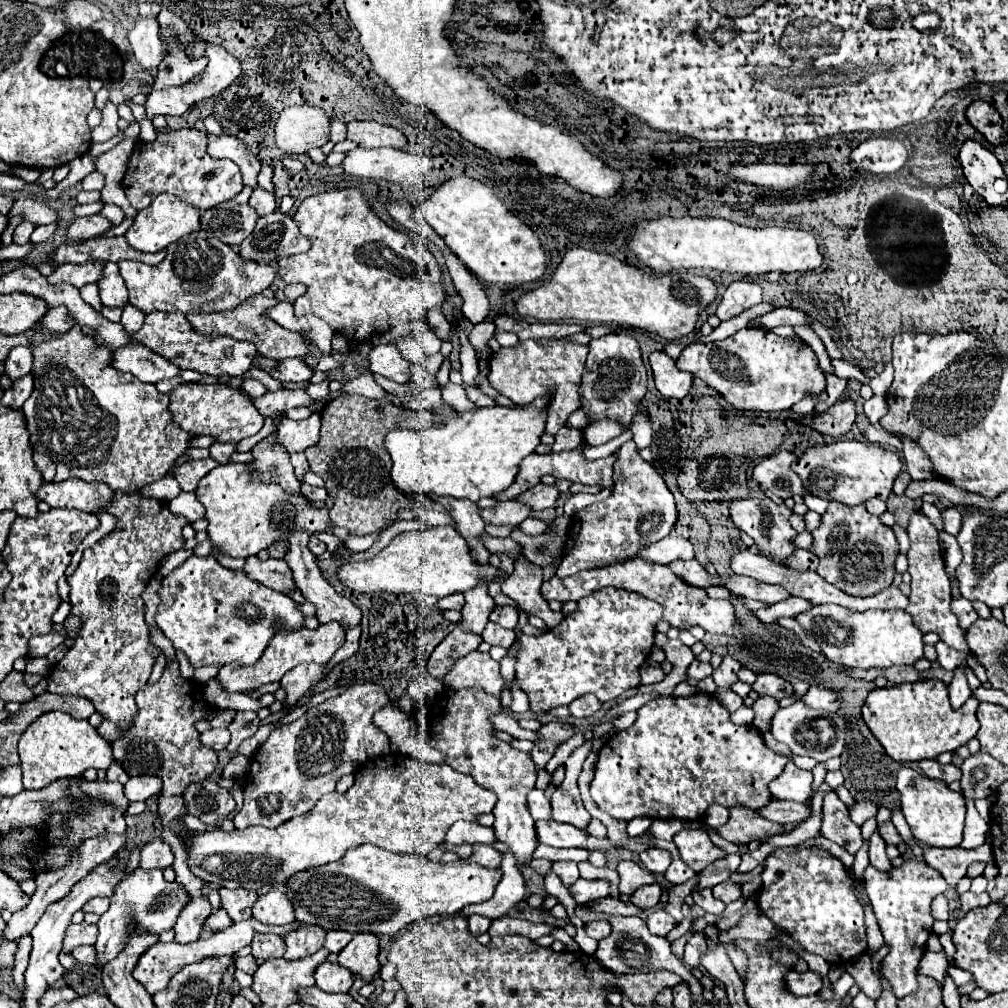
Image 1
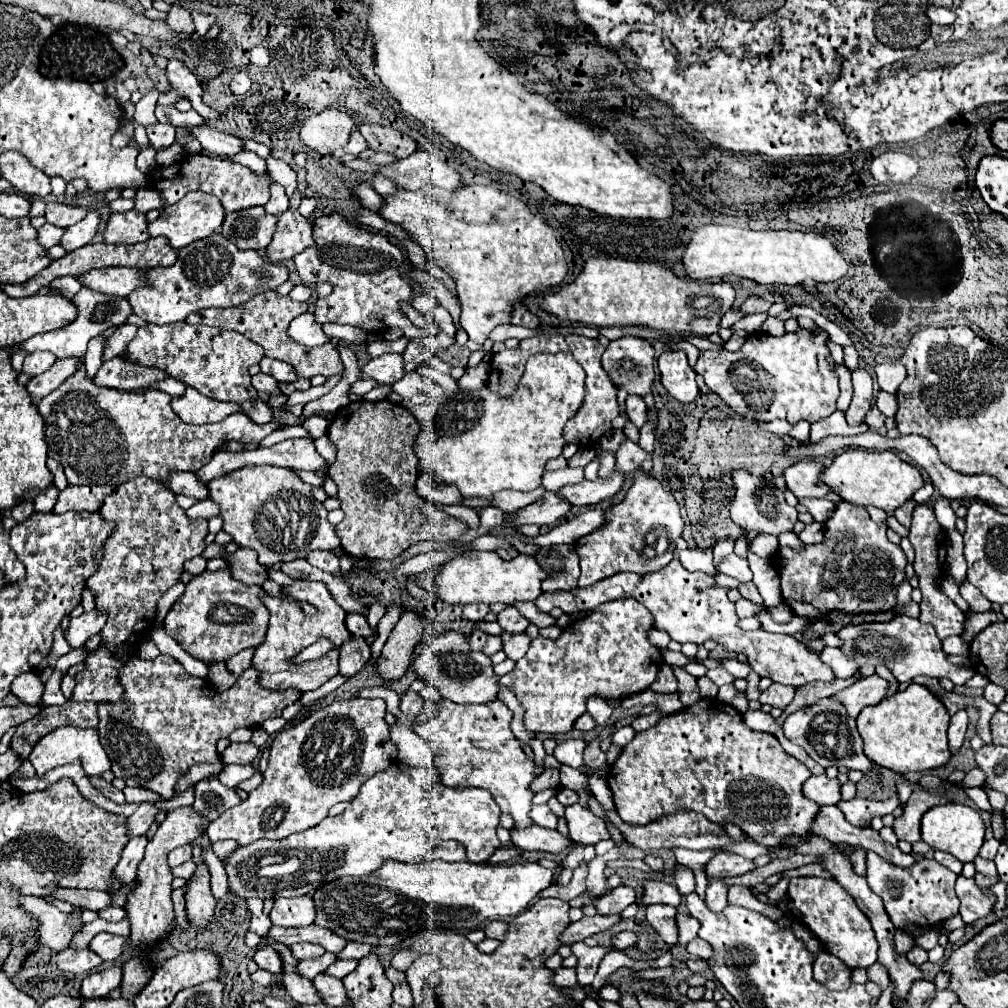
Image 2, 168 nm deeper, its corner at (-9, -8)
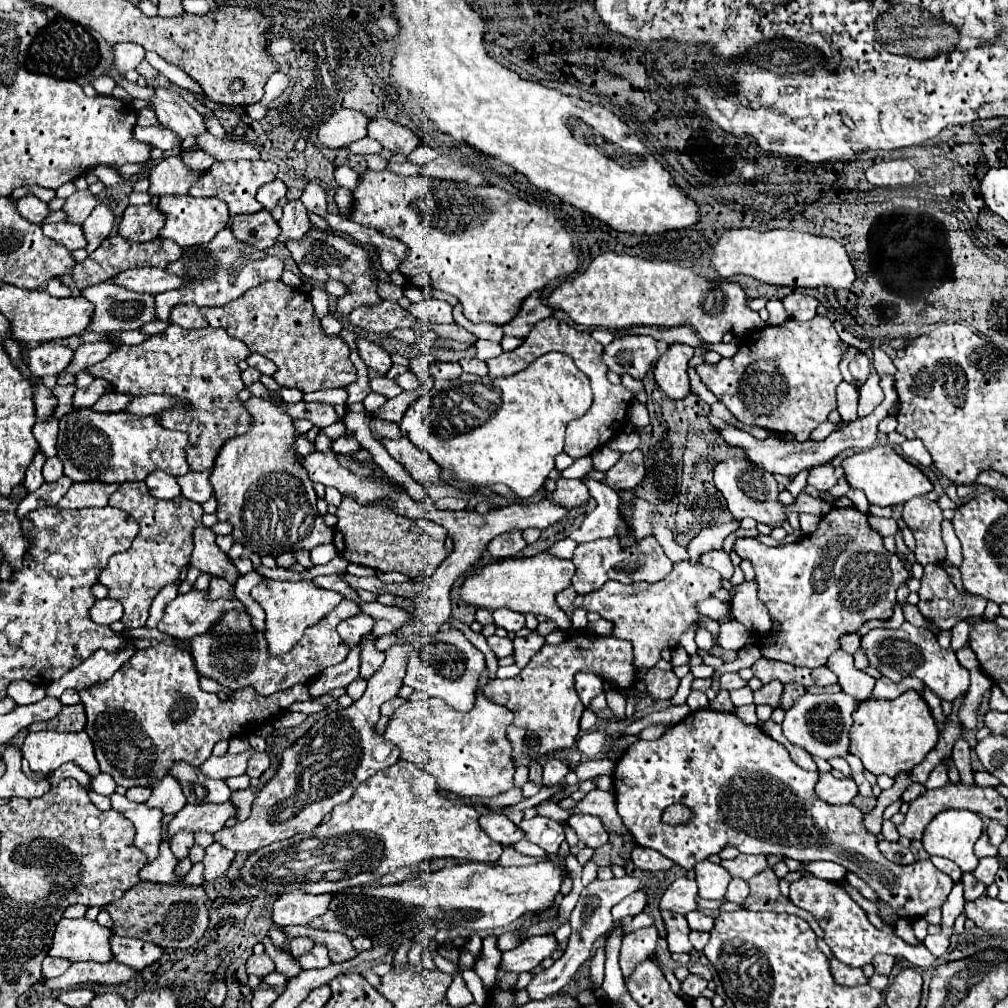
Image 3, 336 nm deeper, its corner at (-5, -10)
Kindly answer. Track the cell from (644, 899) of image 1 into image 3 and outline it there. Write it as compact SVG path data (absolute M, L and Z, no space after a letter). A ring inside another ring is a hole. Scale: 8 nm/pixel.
M663 912L663 920L667 926L667 944L669 952L685 952L691 954L693 946L689 942L689 926L685 916L675 914L675 912Z

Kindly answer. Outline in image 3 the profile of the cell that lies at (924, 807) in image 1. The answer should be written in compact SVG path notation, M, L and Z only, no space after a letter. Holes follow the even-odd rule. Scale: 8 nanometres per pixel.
M945 810L941 814L937 814L931 824L927 826L925 834L923 834L923 848L927 850L927 854L935 854L935 856L943 856L951 862L955 862L963 872L973 872L979 864L973 846L977 842L977 838L983 832L983 822L975 812L969 810Z

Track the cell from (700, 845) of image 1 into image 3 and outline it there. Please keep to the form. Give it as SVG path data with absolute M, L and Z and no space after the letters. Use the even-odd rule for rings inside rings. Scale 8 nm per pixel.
M739 854L735 860L723 860L721 866L727 868L727 872L733 878L745 878L745 880L749 880L751 876L755 876L755 874L763 872L765 868L769 868L767 856L763 856L763 854L757 854L757 856Z

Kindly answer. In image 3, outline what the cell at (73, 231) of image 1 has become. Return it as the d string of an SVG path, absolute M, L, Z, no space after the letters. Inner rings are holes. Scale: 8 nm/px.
M153 204L129 206L119 224L119 234L127 240L147 242L159 236L159 230L163 224L165 224L163 212L157 206Z

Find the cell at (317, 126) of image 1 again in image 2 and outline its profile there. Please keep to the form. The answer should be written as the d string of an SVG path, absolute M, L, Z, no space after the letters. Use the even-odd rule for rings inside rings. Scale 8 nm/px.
M331 108L307 118L299 130L299 140L309 150L325 156L341 150L353 128L355 124L345 112Z

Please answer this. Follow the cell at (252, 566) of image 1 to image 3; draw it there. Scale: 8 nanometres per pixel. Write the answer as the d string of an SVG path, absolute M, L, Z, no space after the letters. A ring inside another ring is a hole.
M199 526L193 530L193 552L191 552L191 566L199 568L201 572L221 576L227 582L235 582L239 578L237 568L229 562L227 554L221 552L215 544L215 532L207 526Z

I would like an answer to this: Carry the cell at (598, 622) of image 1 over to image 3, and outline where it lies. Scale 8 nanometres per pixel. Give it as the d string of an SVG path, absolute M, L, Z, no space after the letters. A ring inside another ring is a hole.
M573 632L569 640L559 646L545 644L539 654L531 658L531 662L521 670L519 676L509 680L489 680L481 692L487 700L509 708L515 714L515 722L511 726L511 734L507 734L511 742L511 756L515 766L529 766L527 760L539 760L557 750L569 750L579 734L579 720L584 706L579 702L575 692L574 676L577 670L595 670L597 668L597 652L595 648L607 648L607 670L621 670L621 688L629 688L635 684L635 666L633 666L633 650L627 642L621 642L613 636L601 636L597 642L591 636L581 632Z

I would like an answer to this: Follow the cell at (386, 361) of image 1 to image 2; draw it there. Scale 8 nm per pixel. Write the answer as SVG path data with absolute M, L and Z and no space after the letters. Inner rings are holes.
M383 354L379 358L369 360L367 366L363 366L361 370L361 378L373 378L377 382L385 382L385 384L393 384L397 380L401 380L405 376L405 364L403 364L403 356L401 354Z

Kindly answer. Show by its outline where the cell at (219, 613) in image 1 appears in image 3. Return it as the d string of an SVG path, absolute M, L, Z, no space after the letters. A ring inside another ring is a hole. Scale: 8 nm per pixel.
M189 590L187 594L179 594L175 600L171 600L165 606L165 614L157 624L157 630L161 630L163 634L169 634L177 640L191 640L197 634L205 634L227 610L245 610L243 604L233 598L233 600L207 600L207 592L197 592L197 590Z

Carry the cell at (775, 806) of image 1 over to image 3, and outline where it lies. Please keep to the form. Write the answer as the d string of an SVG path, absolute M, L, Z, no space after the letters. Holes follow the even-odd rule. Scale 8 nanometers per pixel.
M881 840L879 850L883 850L883 856L889 858L891 862L895 862L895 864L913 864L915 862L915 856L911 854L911 850L903 848L899 842Z

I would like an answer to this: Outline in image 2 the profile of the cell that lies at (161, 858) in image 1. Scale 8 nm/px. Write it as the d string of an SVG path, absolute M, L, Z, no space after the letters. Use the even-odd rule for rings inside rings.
M187 844L187 846L181 846L181 848L175 848L175 850L167 856L167 864L169 864L171 868L175 868L175 866L187 862L187 860L191 860L191 846L189 846L189 844Z

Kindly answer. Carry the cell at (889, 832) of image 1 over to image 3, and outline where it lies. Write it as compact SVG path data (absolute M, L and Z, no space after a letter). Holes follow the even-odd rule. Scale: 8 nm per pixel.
M947 782L943 788L937 790L927 790L921 798L913 800L909 804L909 810L905 814L905 822L897 826L901 836L907 836L909 840L921 840L927 824L931 822L931 818L935 818L939 812L949 810L949 808L961 808L961 810L969 810L975 814L981 814L985 818L995 818L1001 820L1007 826L1007 800L993 788L993 786L979 786L979 784L963 784L963 782Z

